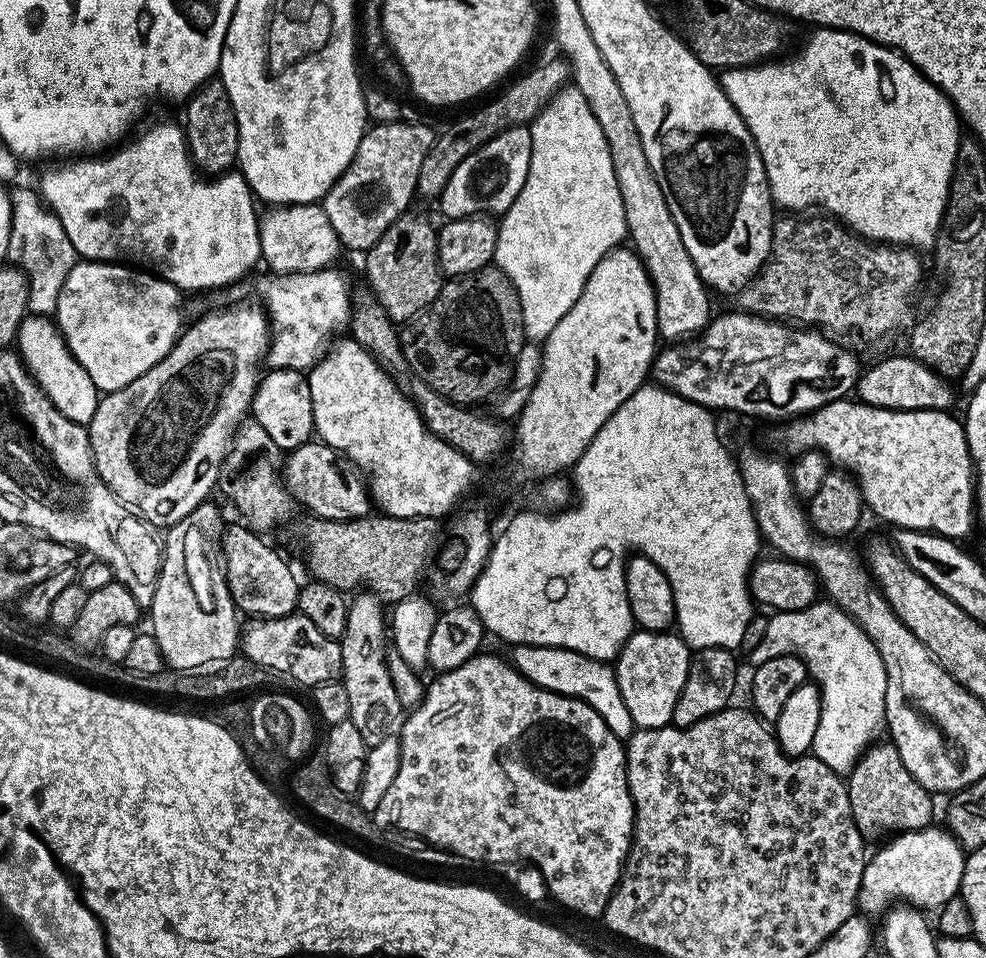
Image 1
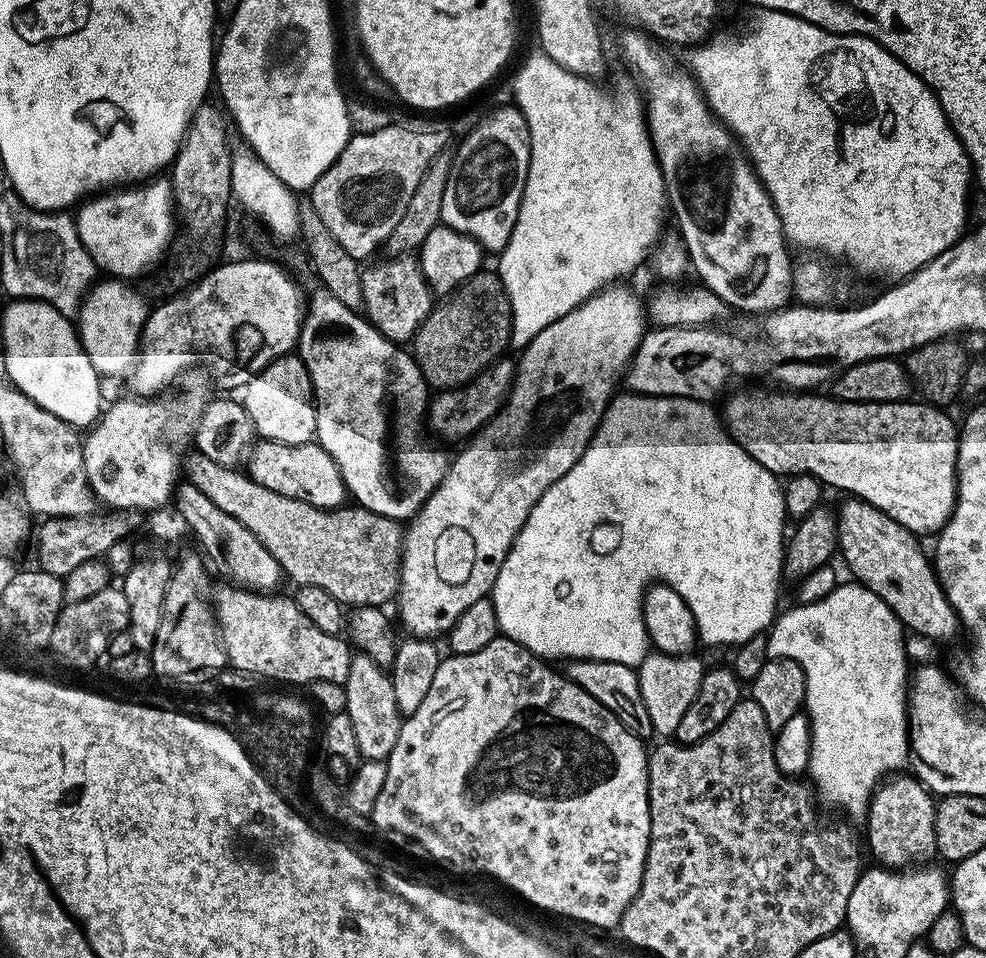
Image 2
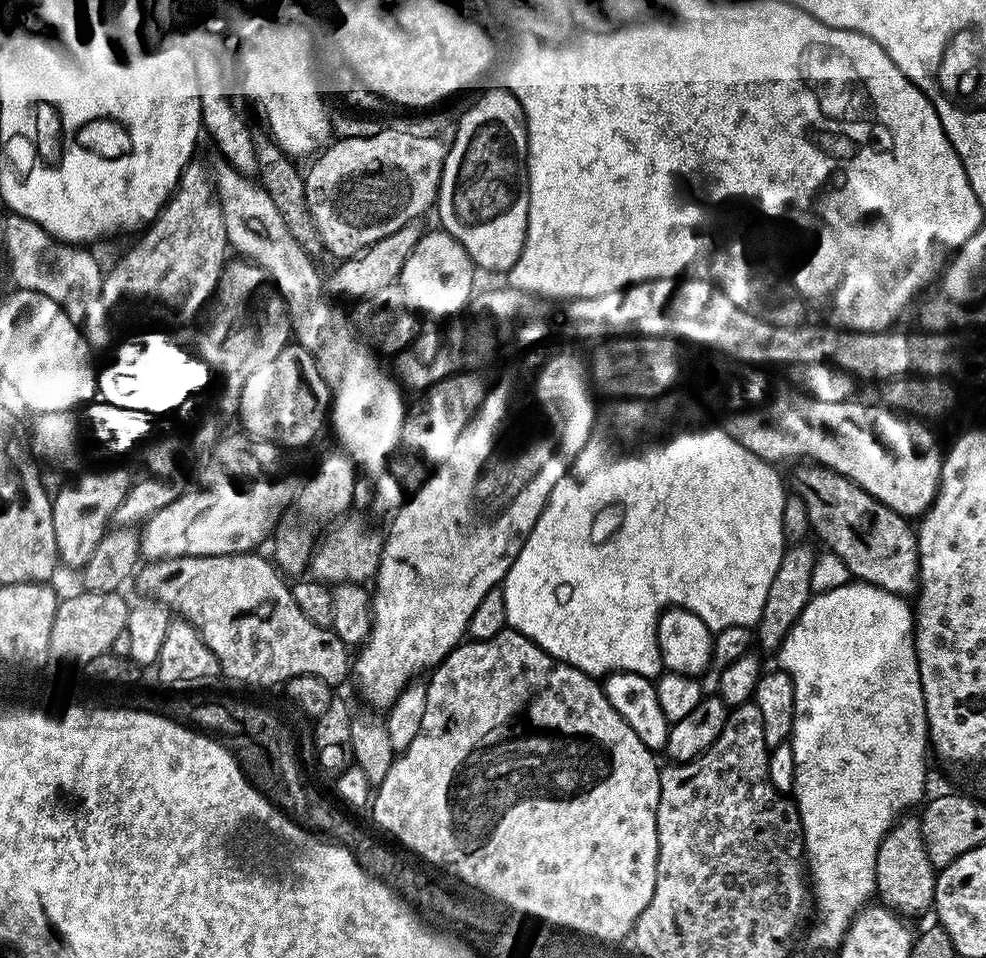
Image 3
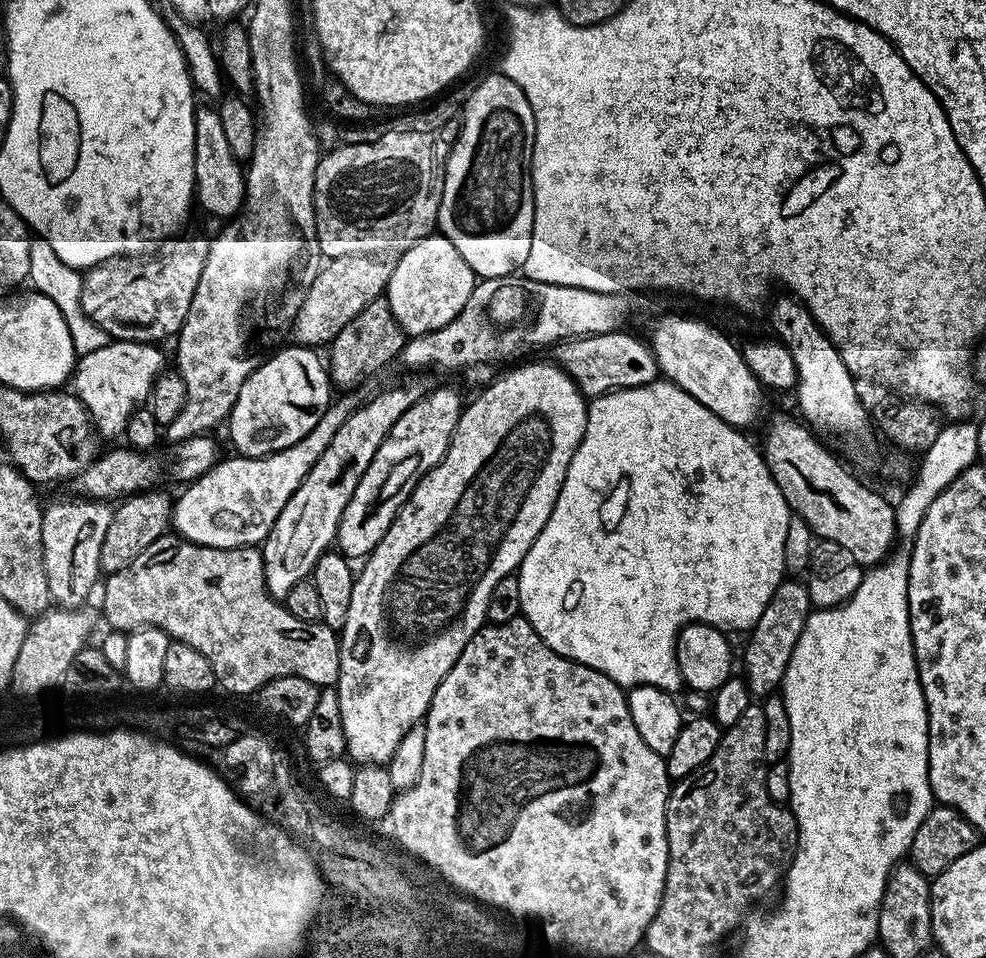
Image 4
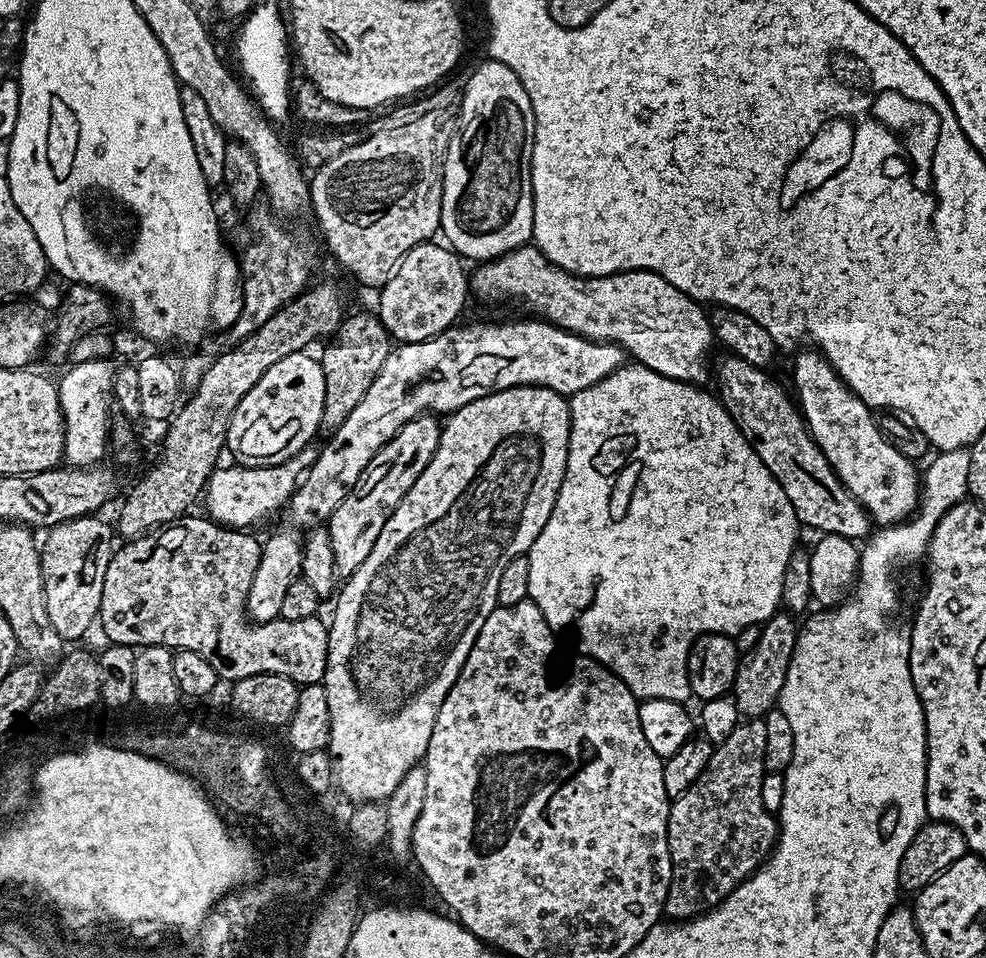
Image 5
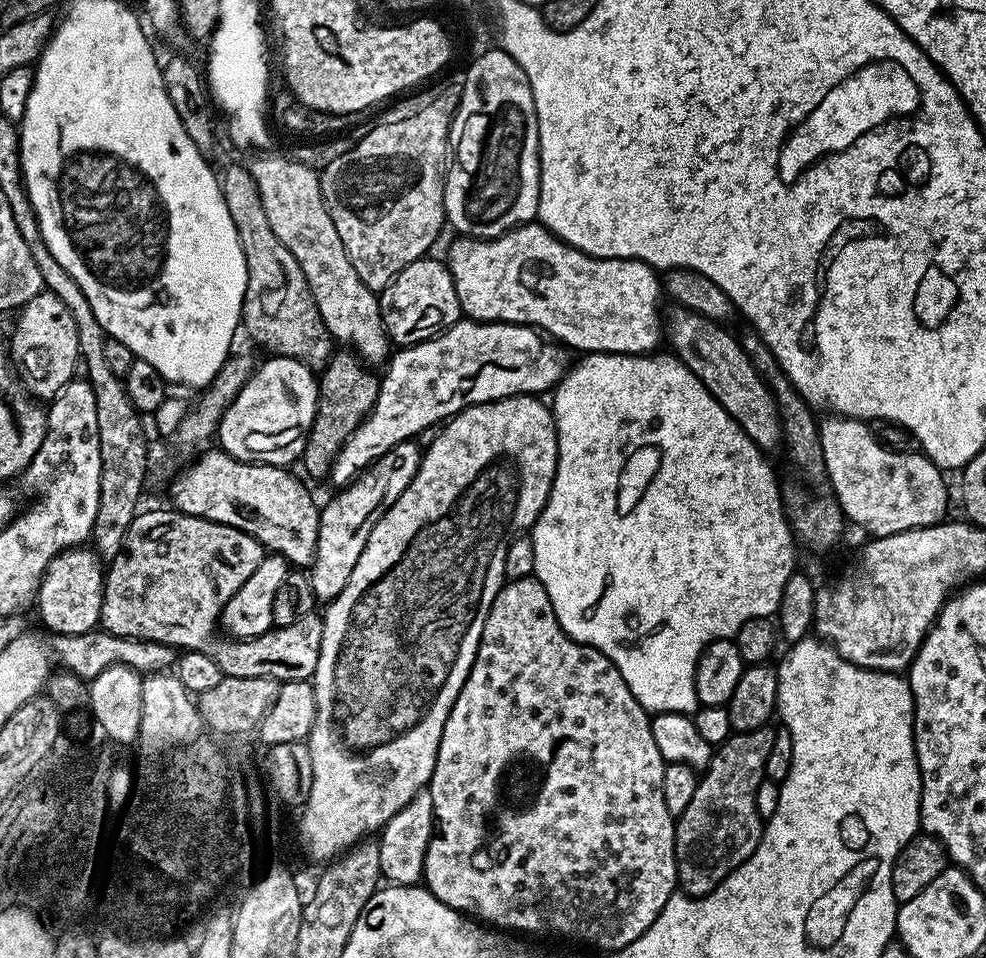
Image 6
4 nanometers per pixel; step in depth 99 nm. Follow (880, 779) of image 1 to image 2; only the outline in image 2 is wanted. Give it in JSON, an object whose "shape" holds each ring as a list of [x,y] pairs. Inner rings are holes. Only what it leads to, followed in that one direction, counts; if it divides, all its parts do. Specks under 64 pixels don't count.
{"shape":[[[896,774],[885,779],[872,793],[868,804],[868,844],[877,865],[889,870],[908,870],[920,866],[936,850],[934,838],[934,814],[936,800],[915,775]]]}

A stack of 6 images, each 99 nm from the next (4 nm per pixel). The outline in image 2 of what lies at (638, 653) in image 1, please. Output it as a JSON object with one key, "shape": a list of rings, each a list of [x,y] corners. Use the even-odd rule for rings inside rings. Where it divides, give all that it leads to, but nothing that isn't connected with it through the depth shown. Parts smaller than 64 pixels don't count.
{"shape":[[[653,651],[638,665],[639,693],[642,694],[646,712],[650,715],[655,735],[660,734],[662,738],[675,735],[683,715],[694,702],[694,697],[698,694],[706,671],[705,664],[703,665],[701,660],[695,656],[694,654],[674,656]]]}

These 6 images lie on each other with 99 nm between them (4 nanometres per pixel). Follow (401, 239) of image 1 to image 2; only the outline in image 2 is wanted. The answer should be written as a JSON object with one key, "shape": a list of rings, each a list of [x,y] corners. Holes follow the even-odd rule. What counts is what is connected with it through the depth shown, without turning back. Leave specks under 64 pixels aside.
{"shape":[[[396,254],[385,264],[365,267],[362,271],[363,315],[368,323],[397,346],[404,346],[426,322],[434,307],[434,293],[422,274],[419,259],[412,254]]]}

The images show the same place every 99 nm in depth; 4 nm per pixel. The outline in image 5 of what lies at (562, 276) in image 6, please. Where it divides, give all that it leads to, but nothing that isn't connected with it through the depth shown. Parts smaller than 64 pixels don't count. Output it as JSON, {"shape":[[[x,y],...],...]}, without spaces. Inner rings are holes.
{"shape":[[[525,246],[516,248],[513,252],[507,252],[505,256],[498,256],[495,260],[486,260],[479,265],[480,268],[476,273],[471,273],[470,276],[470,292],[473,297],[481,296],[484,300],[521,300],[526,307],[529,308],[529,313],[535,314],[539,319],[546,320],[550,324],[556,324],[560,328],[564,328],[567,332],[573,332],[579,336],[585,336],[588,340],[597,340],[598,342],[606,342],[607,344],[616,344],[623,348],[625,353],[635,363],[642,364],[644,367],[654,370],[658,374],[662,374],[666,378],[674,378],[682,380],[685,384],[694,384],[697,386],[707,385],[707,380],[710,380],[710,364],[708,368],[708,355],[714,349],[714,341],[712,339],[712,321],[707,311],[703,312],[701,301],[691,300],[686,293],[678,290],[678,286],[670,286],[670,282],[666,282],[666,278],[662,278],[657,272],[650,270],[642,270],[635,268],[629,272],[615,272],[609,276],[574,276],[570,272],[566,272],[557,267],[556,264],[551,264],[546,257],[540,252],[540,249],[535,246]]]}

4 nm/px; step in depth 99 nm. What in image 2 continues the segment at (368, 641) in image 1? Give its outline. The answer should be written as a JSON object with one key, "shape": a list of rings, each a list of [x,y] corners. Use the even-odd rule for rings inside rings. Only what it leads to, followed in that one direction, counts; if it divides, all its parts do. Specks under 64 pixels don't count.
{"shape":[[[363,654],[353,655],[350,662],[350,674],[348,681],[344,683],[346,690],[346,706],[344,711],[348,713],[350,723],[354,726],[354,739],[358,741],[358,750],[365,761],[387,761],[389,754],[394,750],[394,742],[398,742],[398,734],[402,723],[402,714],[398,710],[398,698],[394,698],[394,686],[392,677],[385,669]]]}

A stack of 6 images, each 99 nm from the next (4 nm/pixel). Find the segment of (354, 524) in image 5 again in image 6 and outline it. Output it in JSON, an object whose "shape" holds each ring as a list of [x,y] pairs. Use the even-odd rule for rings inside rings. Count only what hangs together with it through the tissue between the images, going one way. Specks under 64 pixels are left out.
{"shape":[[[415,439],[407,440],[382,454],[382,458],[365,468],[351,484],[341,487],[337,491],[340,493],[328,505],[320,508],[316,557],[312,559],[310,569],[312,590],[317,601],[331,602],[335,596],[342,594],[346,582],[350,582],[350,574],[354,574],[354,566],[358,566],[362,550],[366,550],[370,530],[374,530],[386,510],[394,506],[420,468],[422,448],[416,443]]]}

